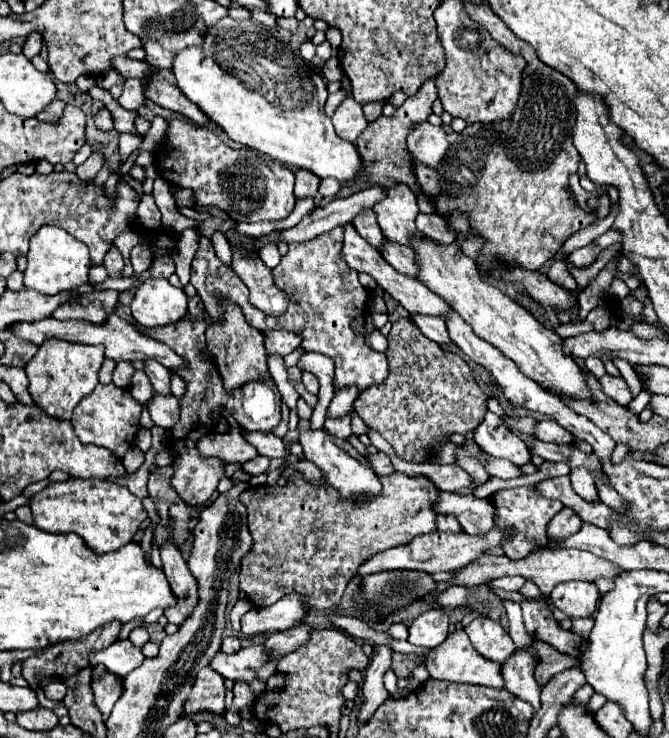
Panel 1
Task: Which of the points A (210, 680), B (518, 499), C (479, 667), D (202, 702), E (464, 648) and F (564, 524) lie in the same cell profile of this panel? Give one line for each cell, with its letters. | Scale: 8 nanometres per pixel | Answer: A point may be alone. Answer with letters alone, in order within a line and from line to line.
A D
B
C E
F

